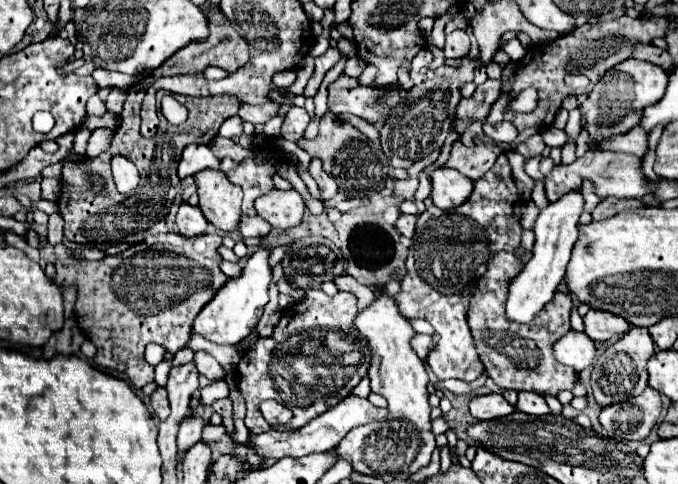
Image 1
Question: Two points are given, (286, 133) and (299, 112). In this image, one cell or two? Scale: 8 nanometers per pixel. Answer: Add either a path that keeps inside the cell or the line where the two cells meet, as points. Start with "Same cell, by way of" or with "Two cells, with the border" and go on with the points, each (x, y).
Same cell, by way of (291, 122)

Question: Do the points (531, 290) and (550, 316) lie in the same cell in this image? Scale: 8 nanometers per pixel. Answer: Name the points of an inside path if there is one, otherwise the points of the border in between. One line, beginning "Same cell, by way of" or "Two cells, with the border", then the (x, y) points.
Two cells, with the border (523, 325), (531, 324), (537, 313), (544, 309), (546, 304), (553, 300), (555, 293), (558, 292)

